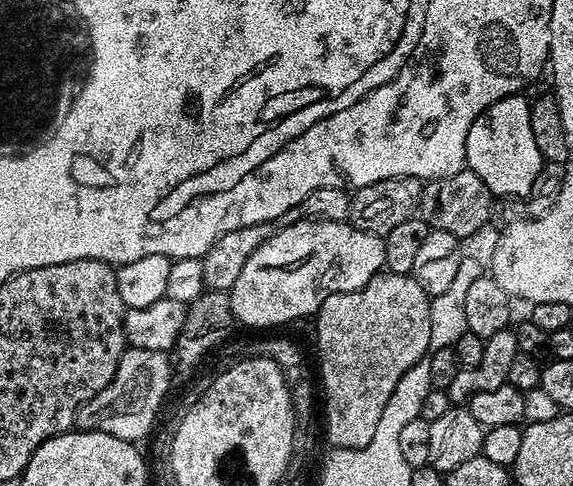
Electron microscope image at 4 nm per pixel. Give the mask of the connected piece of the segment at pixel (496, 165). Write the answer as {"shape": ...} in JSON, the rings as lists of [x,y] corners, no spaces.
{"shape":[[[525,94],[509,95],[484,109],[468,129],[466,167],[488,185],[494,197],[526,197],[544,162],[532,137],[531,100]]]}

